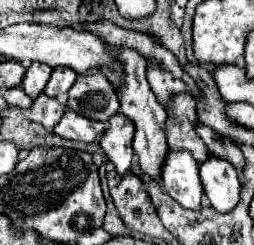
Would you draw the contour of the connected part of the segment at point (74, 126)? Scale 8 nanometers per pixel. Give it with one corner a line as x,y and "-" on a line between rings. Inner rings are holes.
66,108
66,114
62,116
62,120
58,122
58,126
54,126
54,134
68,138
68,140
78,140
78,142
98,142
100,134
106,130
104,122
96,122
90,120
82,114
76,114
74,110

